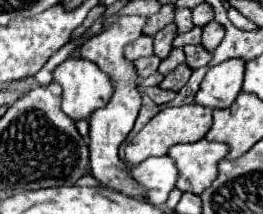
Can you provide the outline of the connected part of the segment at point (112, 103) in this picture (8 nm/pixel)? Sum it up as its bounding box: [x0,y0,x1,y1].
[80,16,148,198]

